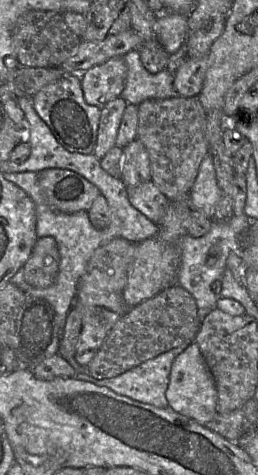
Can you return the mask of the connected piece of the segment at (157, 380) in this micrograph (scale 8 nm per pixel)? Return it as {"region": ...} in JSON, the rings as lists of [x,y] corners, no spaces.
{"region":[[[185,342],[180,346],[164,352],[153,359],[145,361],[142,364],[127,370],[126,372],[116,377],[106,379],[96,379],[91,376],[88,372],[88,368],[81,367],[72,356],[68,357],[68,362],[70,362],[71,365],[75,368],[76,372],[78,372],[76,373],[75,377],[82,381],[94,383],[98,386],[107,387],[117,394],[129,397],[136,401],[148,403],[159,408],[167,408],[169,405],[166,399],[166,390],[170,381],[172,364],[176,357],[181,354],[190,343],[192,342]]]}

